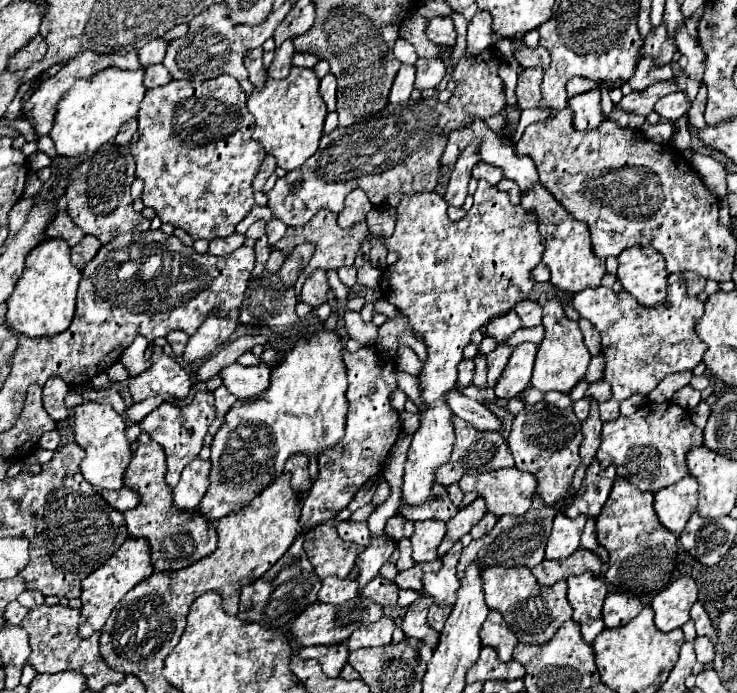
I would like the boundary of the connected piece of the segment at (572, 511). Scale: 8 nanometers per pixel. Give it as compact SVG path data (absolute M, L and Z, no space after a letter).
M597 462L589 464L589 470L585 470L583 484L567 510L569 518L575 518L577 514L587 514L587 516L597 516L601 512L601 504L605 504L611 486L615 480L615 470L613 468L601 468Z

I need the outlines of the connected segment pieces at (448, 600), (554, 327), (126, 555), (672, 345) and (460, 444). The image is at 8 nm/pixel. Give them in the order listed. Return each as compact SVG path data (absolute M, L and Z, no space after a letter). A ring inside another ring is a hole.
M455 542L455 546L441 558L443 560L441 570L423 576L423 592L431 596L437 606L451 606L455 600L457 564L459 564L461 548L463 548L461 542Z
M551 298L551 300L547 300L542 307L542 313L545 338L539 344L539 352L537 352L537 358L535 358L531 386L535 386L541 392L549 392L549 390L569 392L571 388L575 388L585 378L591 354L589 354L589 350L587 350L587 346L583 342L579 324L565 318L563 306L556 299Z
M127 538L121 548L103 564L99 566L93 574L89 574L83 582L81 582L81 624L79 624L79 636L81 638L89 638L93 632L99 632L105 624L105 620L109 618L111 610L119 604L119 600L131 590L135 588L141 580L149 578L153 574L153 566L149 560L149 544L141 538Z
M679 282L671 284L665 300L653 308L637 304L637 300L625 290L615 294L605 286L575 294L571 304L579 316L587 318L601 334L601 350L605 356L603 380L609 382L612 390L611 400L599 404L603 422L619 416L622 401L634 394L647 396L667 374L693 370L701 362L705 344L695 334L695 324L703 316L703 302L699 298L689 298L685 286Z
M453 420L455 424L455 444L453 444L453 452L451 452L451 460L447 464L443 464L441 468L437 468L435 472L435 482L441 486L451 486L455 482L459 482L459 478L463 474L483 474L483 472L491 472L491 470L499 470L499 468L511 468L515 466L513 456L509 452L509 446L505 442L503 436L497 436L497 432L481 432L475 430L471 424L465 424L463 420Z

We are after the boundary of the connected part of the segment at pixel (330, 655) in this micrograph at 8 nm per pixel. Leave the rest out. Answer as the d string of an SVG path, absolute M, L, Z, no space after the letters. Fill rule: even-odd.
M331 644L331 646L313 646L313 648L301 648L299 656L303 660L317 660L327 676L337 676L341 668L347 664L349 648L347 644Z

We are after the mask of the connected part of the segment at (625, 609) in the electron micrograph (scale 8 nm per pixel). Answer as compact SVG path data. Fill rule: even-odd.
M608 593L603 604L603 622L605 628L625 626L641 612L641 602L627 593Z

